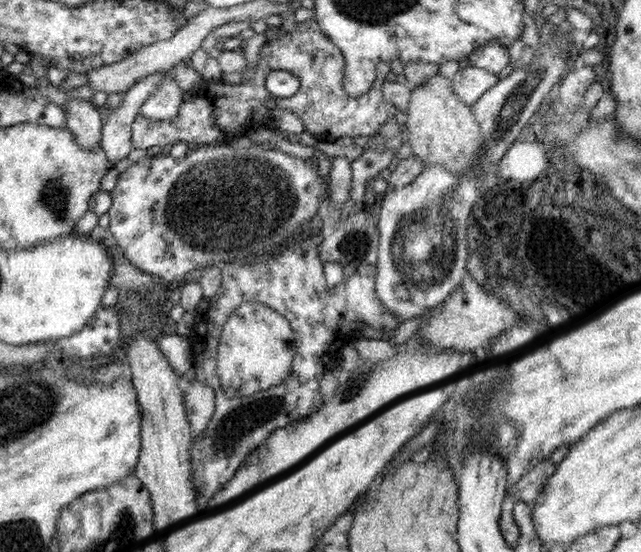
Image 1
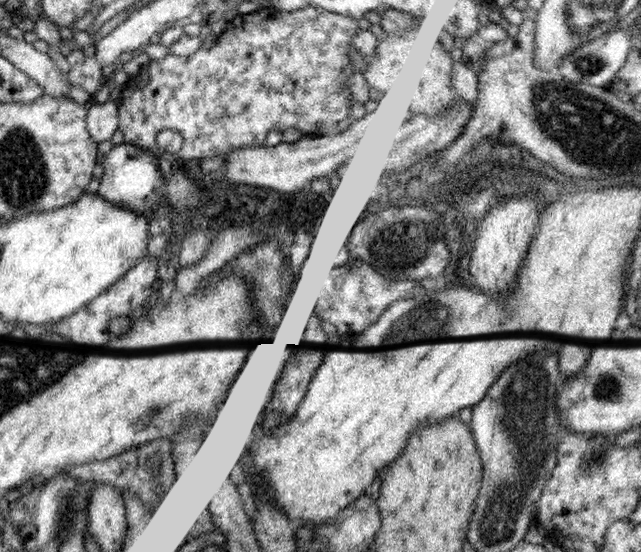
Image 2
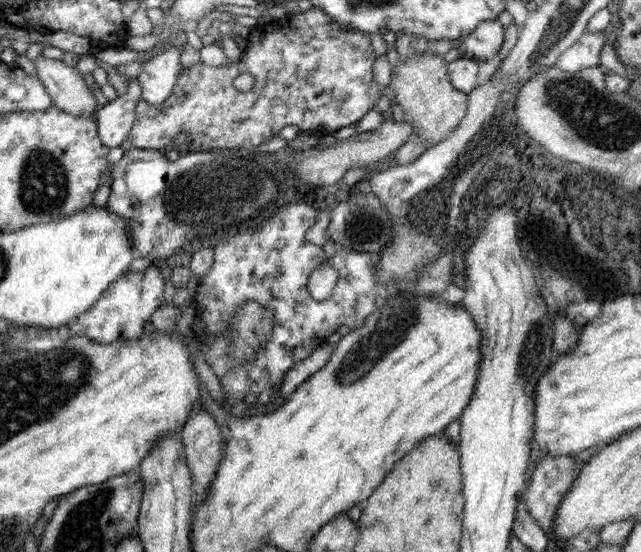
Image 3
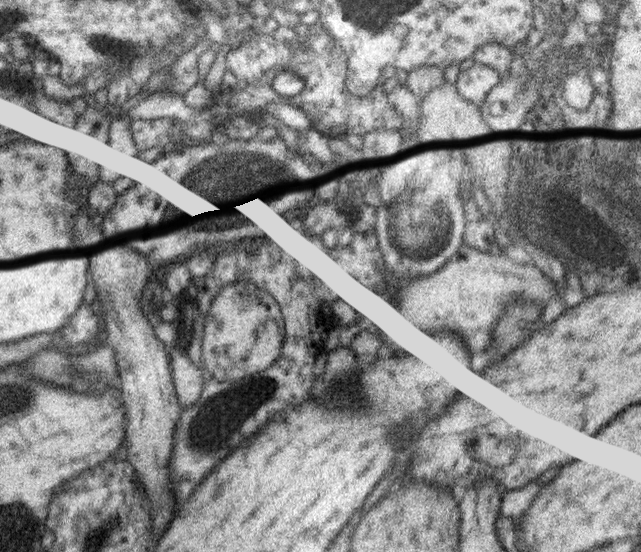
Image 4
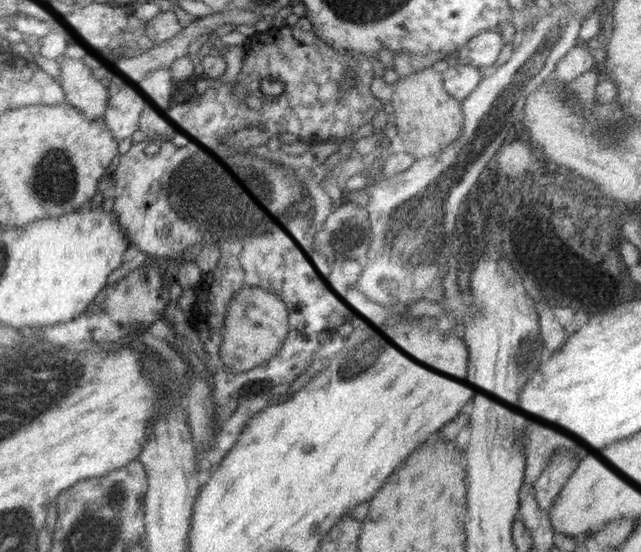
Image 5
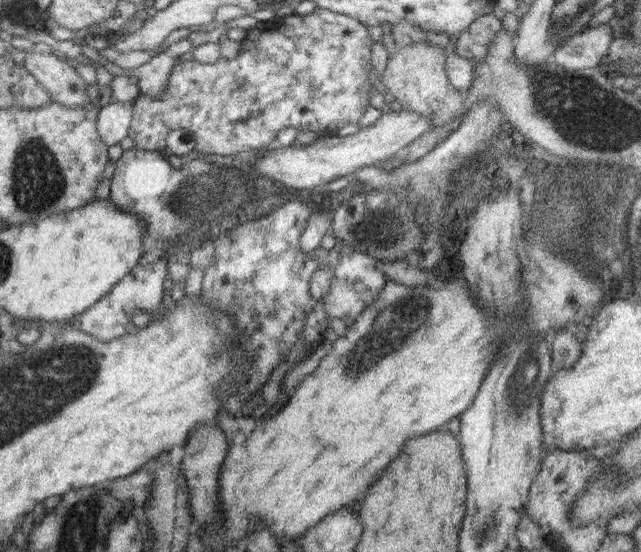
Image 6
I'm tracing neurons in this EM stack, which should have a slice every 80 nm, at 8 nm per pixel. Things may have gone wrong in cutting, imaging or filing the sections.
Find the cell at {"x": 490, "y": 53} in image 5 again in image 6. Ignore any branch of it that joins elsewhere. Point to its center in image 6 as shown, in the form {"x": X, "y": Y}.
{"x": 472, "y": 44}

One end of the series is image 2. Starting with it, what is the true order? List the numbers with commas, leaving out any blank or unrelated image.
2, 6, 3, 5, 1, 4

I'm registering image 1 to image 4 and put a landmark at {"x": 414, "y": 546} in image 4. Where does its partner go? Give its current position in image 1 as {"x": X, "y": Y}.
{"x": 413, "y": 540}

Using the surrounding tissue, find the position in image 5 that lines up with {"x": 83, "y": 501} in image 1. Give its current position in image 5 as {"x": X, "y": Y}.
{"x": 81, "y": 485}

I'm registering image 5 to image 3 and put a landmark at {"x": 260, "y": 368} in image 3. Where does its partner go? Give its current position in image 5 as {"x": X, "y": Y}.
{"x": 267, "y": 360}

